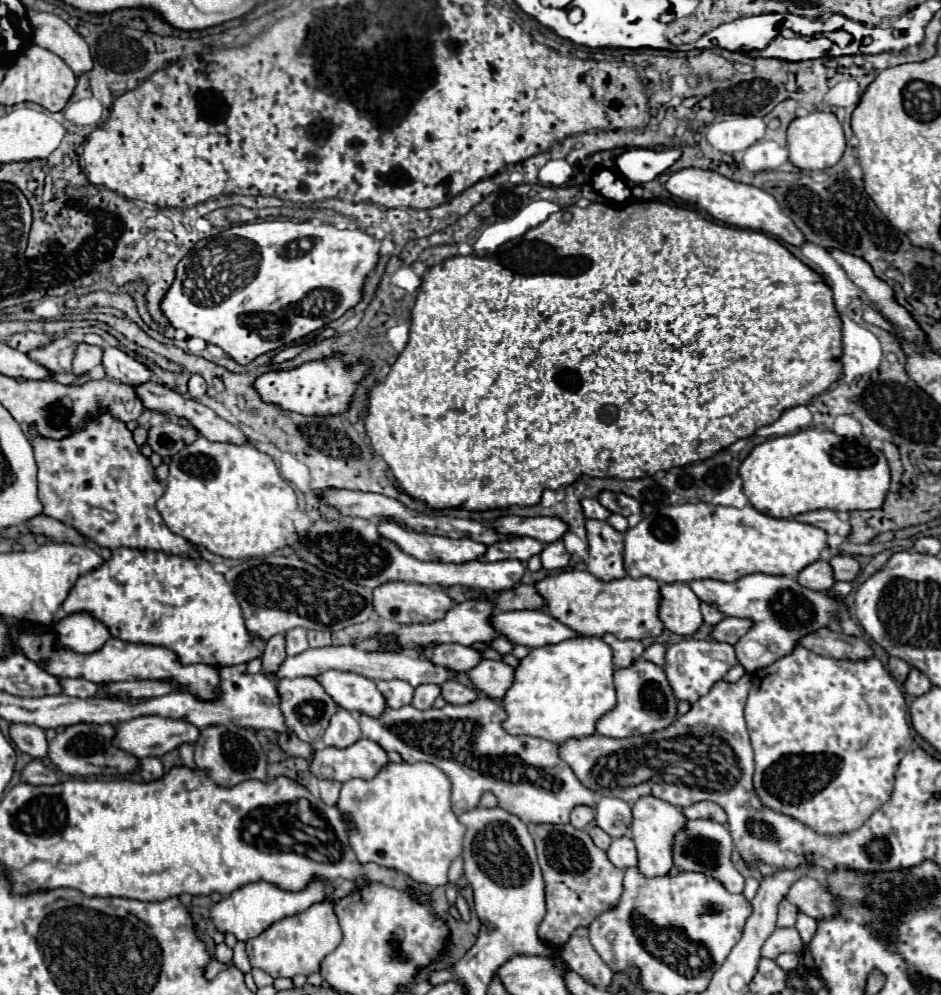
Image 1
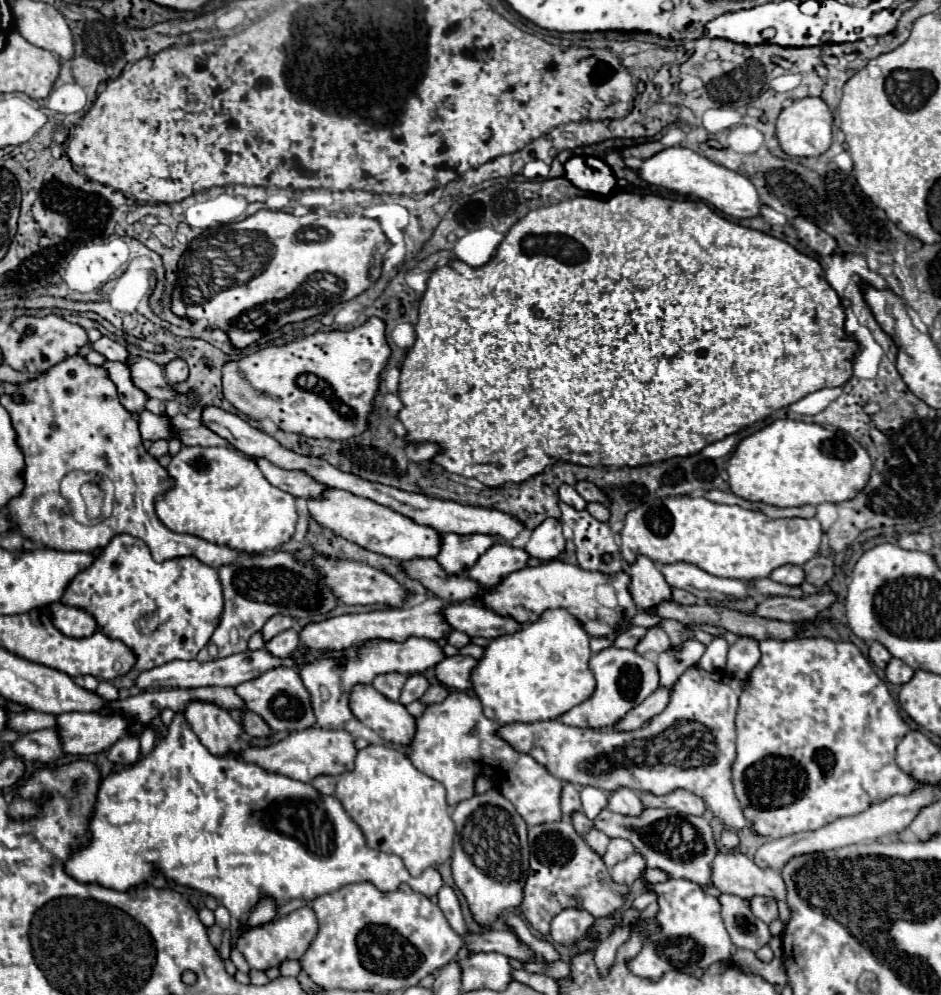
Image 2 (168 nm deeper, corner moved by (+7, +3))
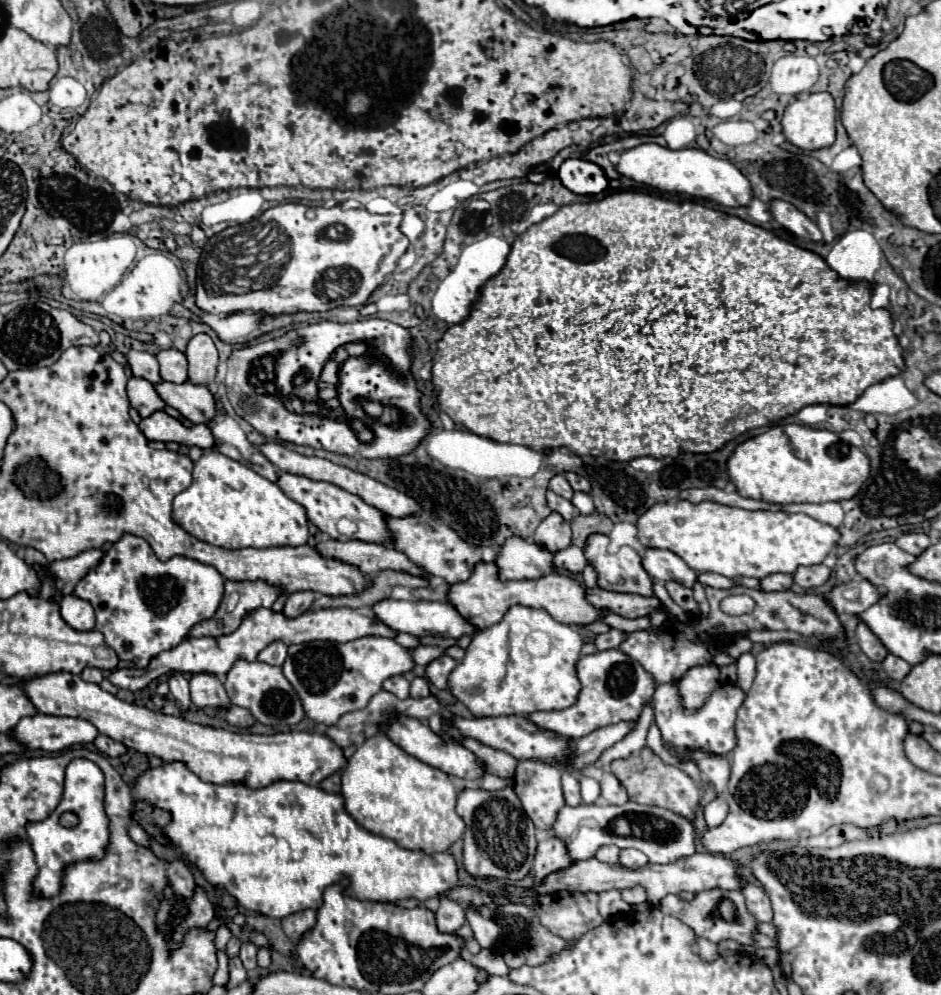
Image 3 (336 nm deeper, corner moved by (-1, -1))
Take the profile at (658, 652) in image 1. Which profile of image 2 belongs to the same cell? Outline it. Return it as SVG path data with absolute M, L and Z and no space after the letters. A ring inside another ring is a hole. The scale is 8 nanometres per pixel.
M632 626L632 628L626 628L624 632L620 632L620 634L616 636L614 646L616 646L616 648L630 648L630 650L634 650L644 636L646 636L646 628Z

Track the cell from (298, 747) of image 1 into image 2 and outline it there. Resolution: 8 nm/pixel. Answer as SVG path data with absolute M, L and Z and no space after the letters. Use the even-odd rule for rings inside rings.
M244 710L244 720L242 720L242 728L246 734L254 736L254 738L270 738L272 736L272 728L254 712Z

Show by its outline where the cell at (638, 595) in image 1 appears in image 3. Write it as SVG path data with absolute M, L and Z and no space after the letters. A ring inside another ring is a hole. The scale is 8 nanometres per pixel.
M494 562L474 564L474 572L470 574L470 578L464 582L452 584L446 598L448 598L448 604L452 604L462 618L466 618L474 628L480 628L480 630L502 620L504 612L514 604L546 610L550 616L554 616L554 620L562 624L574 624L574 626L600 620L600 616L604 614L604 610L596 610L592 604L586 602L584 586L578 584L572 576L562 576L554 572L538 580L508 582L508 580L498 578L498 566Z

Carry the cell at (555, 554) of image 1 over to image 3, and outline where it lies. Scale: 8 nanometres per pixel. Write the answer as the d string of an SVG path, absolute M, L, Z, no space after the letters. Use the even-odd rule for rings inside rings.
M552 512L548 518L544 518L534 534L534 542L546 546L550 552L568 548L570 540L572 540L570 524L566 520L562 520L562 516L558 512Z

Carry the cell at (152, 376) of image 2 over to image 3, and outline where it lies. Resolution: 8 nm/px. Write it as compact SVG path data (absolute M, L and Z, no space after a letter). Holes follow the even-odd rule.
M190 380L182 384L156 384L160 398L176 408L192 424L208 424L216 416L216 400L206 386L196 386Z

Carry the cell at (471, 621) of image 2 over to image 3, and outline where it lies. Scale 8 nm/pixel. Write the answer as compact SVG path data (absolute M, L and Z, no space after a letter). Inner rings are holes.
M378 600L378 604L372 604L374 618L382 624L386 624L394 632L408 632L412 636L440 636L440 638L460 638L464 634L472 634L474 626L470 626L450 604L446 602L408 602L408 600Z

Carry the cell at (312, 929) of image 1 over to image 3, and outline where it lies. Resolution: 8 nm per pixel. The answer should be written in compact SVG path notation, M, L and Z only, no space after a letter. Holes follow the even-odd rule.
M310 908L308 910L302 910L302 912L294 912L294 914L282 918L282 930L284 930L284 934L292 942L298 942L300 936L306 930L310 930L314 924L316 924L316 912L310 910Z

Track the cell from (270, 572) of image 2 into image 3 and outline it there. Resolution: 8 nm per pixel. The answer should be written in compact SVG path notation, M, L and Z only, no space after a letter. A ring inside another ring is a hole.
M262 580L256 582L230 582L224 584L224 596L220 600L218 612L210 620L202 620L190 630L190 636L222 636L230 634L240 626L242 616L252 612L258 606L270 608L274 600L284 594L278 586L270 586Z

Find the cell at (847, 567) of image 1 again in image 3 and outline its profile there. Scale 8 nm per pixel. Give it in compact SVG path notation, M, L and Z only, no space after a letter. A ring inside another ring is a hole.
M816 564L816 566L802 566L798 568L794 574L792 574L792 580L794 584L798 584L800 588L804 590L812 590L812 588L818 588L822 586L828 578L830 578L832 570L826 568L824 564Z

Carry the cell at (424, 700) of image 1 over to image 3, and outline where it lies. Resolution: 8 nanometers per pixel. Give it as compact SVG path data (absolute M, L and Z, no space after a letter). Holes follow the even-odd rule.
M414 678L410 684L410 696L412 698L426 698L430 694L426 678Z

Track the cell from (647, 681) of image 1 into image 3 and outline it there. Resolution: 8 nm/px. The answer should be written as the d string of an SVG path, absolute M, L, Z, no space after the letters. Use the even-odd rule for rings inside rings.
M616 648L580 656L576 672L582 688L578 700L570 708L554 712L532 712L526 718L538 724L538 728L558 732L560 736L580 738L598 728L618 724L618 720L638 720L642 708L650 702L656 688L652 676L638 662L632 662L624 652Z

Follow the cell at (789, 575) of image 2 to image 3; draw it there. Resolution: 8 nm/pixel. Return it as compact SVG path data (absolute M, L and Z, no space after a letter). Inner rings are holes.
M770 574L760 580L760 588L764 592L778 592L778 590L788 590L792 586L792 576L788 574Z

